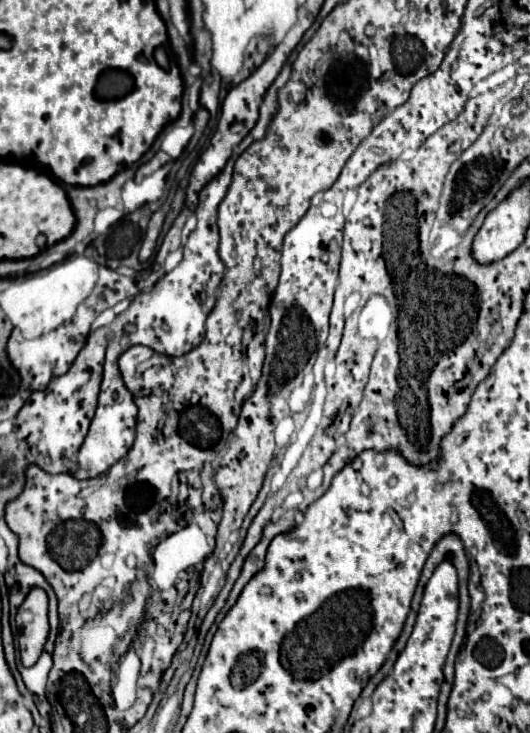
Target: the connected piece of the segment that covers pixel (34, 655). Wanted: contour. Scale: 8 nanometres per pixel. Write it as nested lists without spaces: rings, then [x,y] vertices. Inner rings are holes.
[[[33,589],[25,603],[17,611],[19,628],[19,655],[25,667],[37,663],[43,653],[43,645],[49,633],[47,623],[47,595],[41,589]]]

